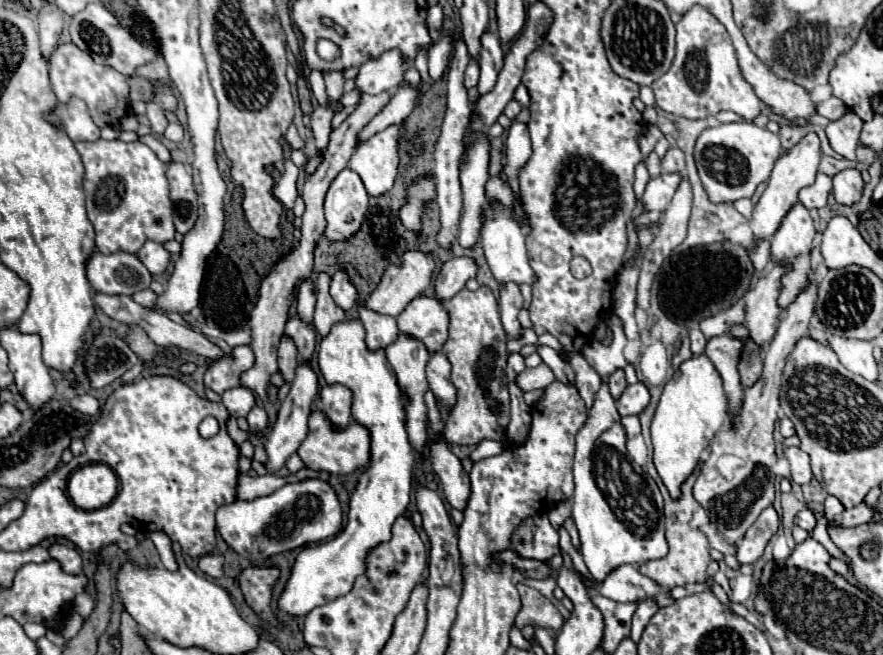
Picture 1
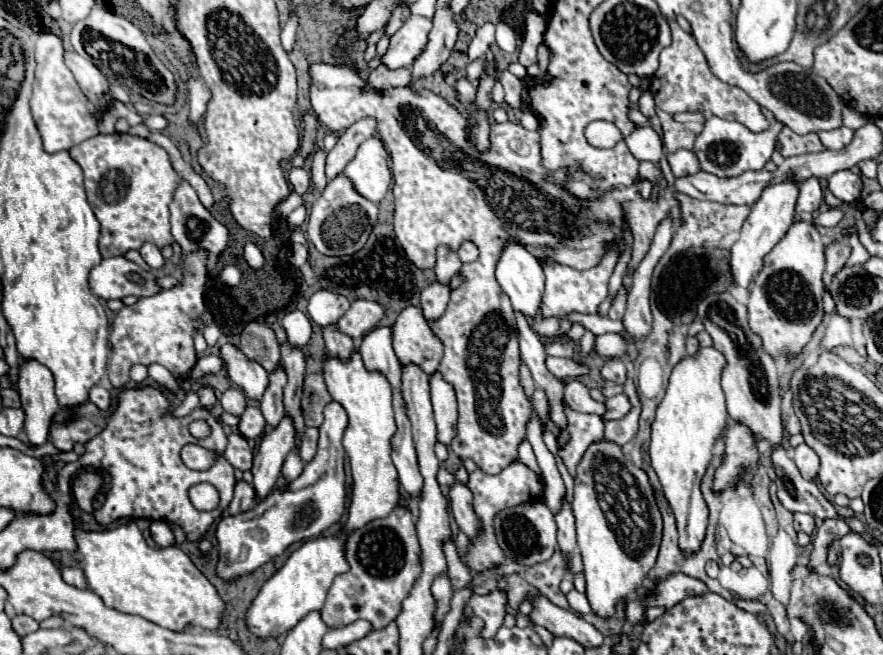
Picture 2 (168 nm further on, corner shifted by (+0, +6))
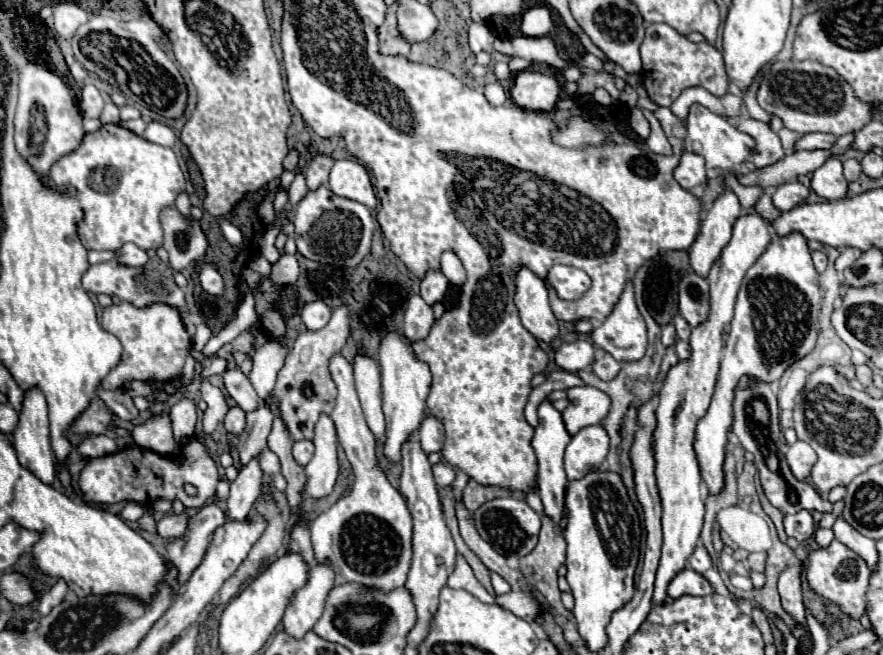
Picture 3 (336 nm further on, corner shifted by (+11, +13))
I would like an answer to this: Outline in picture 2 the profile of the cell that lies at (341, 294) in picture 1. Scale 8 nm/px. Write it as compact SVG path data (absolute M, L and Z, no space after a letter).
M319 290L309 298L307 304L307 314L309 318L325 328L327 324L335 324L349 308L349 302L345 296L329 292L329 290Z

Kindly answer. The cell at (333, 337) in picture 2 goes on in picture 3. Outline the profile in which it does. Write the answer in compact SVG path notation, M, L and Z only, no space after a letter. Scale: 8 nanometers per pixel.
M342 353L330 359L330 375L338 387L336 407L330 417L336 423L338 443L342 445L352 471L354 487L348 495L340 497L328 511L320 513L312 525L312 547L318 563L328 561L334 569L334 585L358 583L378 593L390 593L404 585L412 561L412 517L404 497L390 485L378 459L372 431L368 429L360 401L354 389L352 365Z

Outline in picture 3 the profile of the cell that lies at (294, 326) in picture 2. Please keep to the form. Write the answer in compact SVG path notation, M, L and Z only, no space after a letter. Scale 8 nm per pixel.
M278 339L266 341L262 347L256 349L252 357L254 367L250 371L250 381L262 399L266 399L272 393L276 385L276 375L284 365L286 353L288 353L286 341L278 341Z

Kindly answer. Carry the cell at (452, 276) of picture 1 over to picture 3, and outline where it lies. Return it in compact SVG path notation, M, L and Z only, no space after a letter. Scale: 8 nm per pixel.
M412 295L404 317L404 335L410 341L426 337L428 329L432 327L432 321L434 321L432 307L420 295Z

